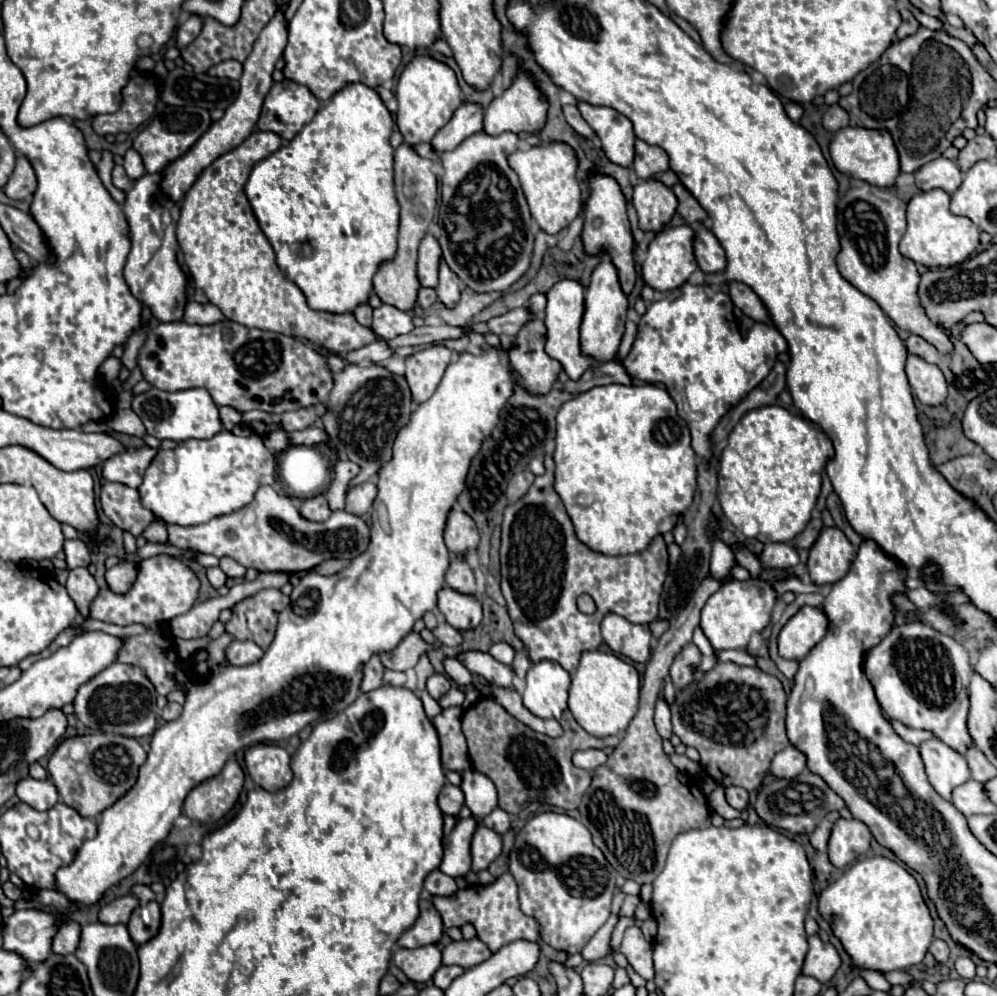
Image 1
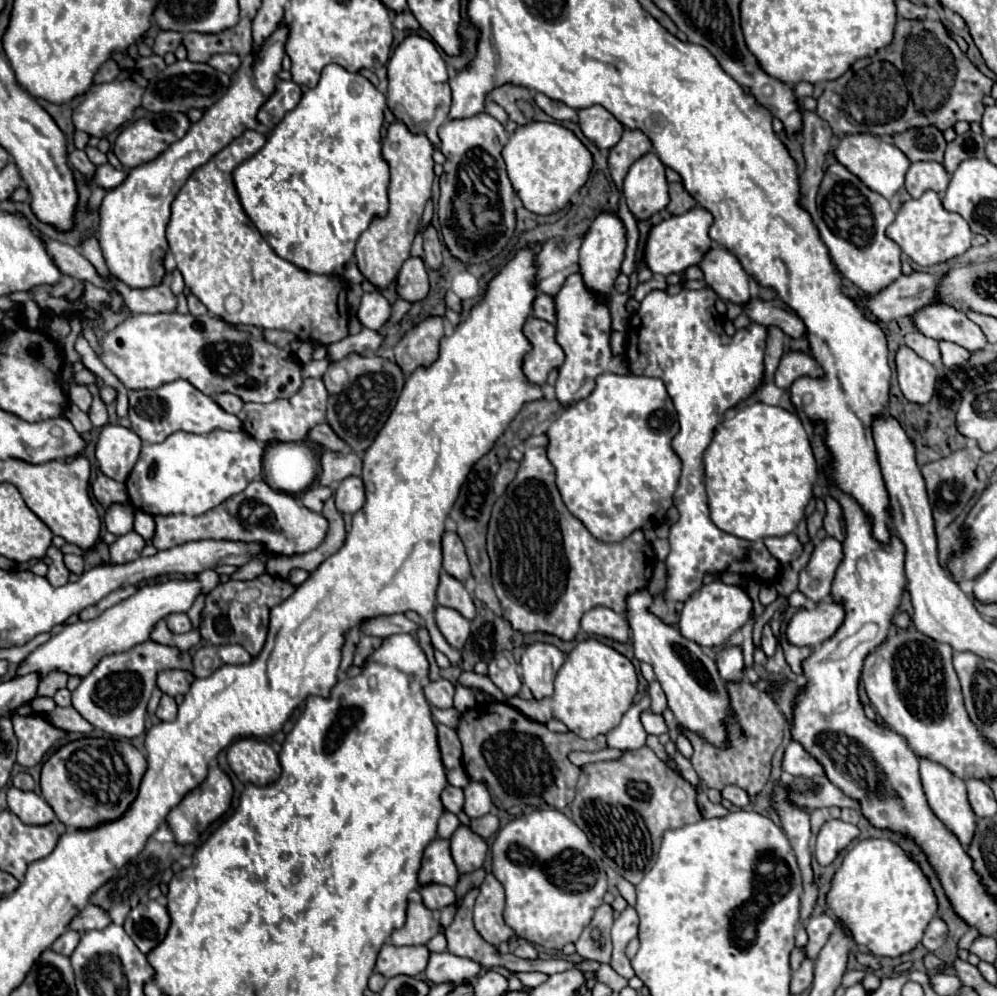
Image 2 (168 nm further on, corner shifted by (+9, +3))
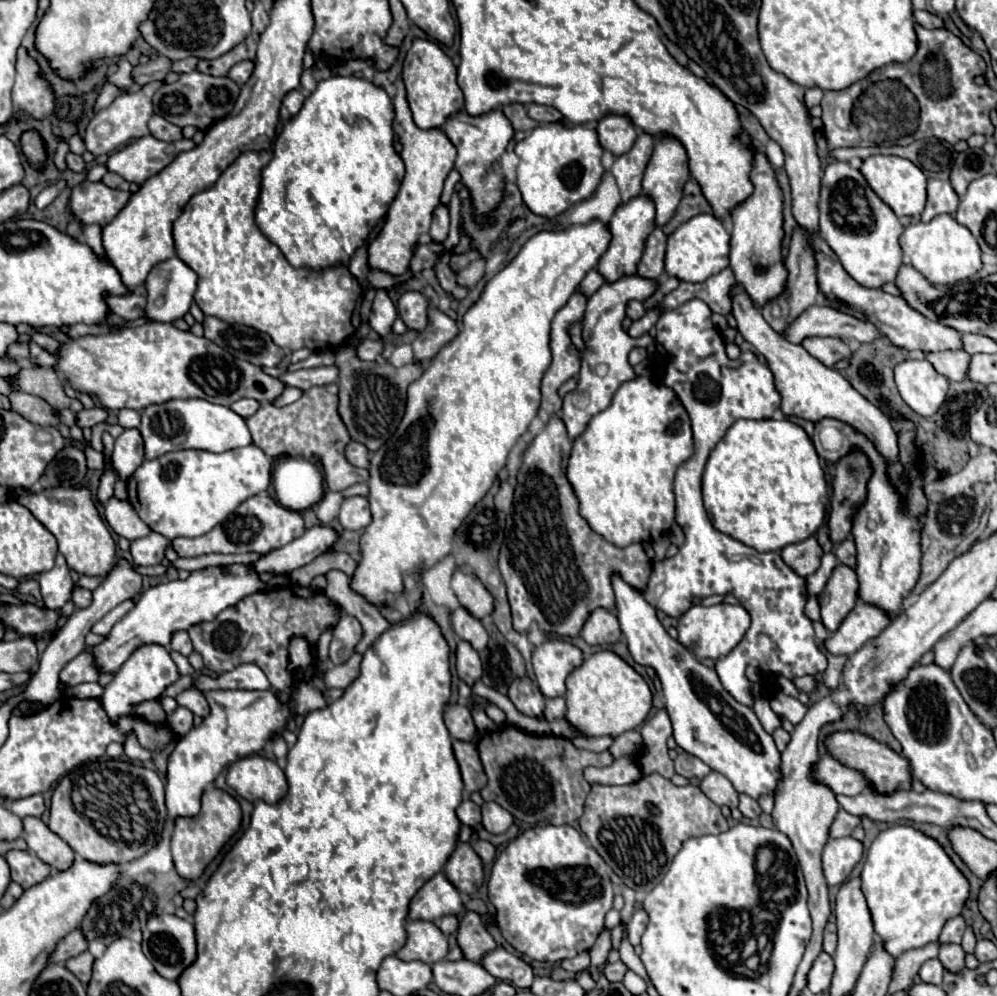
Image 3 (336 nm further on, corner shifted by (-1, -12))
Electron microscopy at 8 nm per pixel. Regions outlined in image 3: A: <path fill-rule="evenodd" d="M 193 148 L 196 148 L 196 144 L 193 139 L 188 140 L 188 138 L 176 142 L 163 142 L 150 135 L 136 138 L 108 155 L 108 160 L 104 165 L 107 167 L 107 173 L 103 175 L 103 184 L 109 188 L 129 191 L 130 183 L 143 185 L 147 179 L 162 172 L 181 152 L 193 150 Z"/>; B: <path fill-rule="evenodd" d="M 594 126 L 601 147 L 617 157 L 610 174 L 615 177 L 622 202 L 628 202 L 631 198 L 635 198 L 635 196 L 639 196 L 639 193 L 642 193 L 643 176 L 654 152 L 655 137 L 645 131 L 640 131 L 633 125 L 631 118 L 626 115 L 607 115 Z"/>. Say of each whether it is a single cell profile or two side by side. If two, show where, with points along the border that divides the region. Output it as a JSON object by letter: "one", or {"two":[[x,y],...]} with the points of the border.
{"A":{"two":[[107,171],[118,173],[130,182]]},"B":{"two":[[640,131],[632,146],[617,157]]}}

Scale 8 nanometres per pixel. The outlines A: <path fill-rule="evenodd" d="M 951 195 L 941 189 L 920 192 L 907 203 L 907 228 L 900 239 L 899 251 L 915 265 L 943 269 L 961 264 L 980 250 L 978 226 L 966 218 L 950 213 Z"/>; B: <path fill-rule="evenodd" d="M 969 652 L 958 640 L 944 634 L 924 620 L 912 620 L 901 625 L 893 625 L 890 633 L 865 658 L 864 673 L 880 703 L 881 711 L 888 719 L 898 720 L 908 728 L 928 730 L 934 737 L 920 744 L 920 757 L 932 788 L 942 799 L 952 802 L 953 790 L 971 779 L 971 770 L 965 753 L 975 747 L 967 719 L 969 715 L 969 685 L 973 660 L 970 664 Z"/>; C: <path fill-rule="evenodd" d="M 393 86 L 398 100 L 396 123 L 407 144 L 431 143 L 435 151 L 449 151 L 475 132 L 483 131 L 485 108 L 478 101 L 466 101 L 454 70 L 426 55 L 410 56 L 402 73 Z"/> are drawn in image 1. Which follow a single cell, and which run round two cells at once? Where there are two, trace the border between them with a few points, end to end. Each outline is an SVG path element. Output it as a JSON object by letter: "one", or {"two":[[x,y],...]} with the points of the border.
{"A":"one","B":{"two":[[934,738],[941,740],[959,754],[964,755]]},"C":{"two":[[462,98],[451,117],[433,136],[431,142]]}}

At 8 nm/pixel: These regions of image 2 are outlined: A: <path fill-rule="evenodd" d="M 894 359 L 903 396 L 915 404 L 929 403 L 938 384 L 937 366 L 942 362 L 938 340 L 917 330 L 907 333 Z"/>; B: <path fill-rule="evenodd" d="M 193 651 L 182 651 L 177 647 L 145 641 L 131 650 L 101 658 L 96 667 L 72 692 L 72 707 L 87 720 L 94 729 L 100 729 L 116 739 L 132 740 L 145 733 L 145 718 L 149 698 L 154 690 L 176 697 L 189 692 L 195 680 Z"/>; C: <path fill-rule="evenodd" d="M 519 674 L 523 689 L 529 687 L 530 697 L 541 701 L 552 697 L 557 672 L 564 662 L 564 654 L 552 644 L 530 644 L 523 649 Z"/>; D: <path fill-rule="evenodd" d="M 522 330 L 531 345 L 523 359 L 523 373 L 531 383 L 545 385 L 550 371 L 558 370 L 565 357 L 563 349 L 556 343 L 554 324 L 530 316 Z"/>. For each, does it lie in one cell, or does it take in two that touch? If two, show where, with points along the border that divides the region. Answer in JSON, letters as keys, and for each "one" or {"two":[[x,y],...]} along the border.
{"A":{"two":[[903,345],[909,346],[922,358],[936,366]]},"B":{"two":[[193,672],[175,668],[162,670],[155,678],[155,686],[157,688]]},"C":"one","D":"one"}

